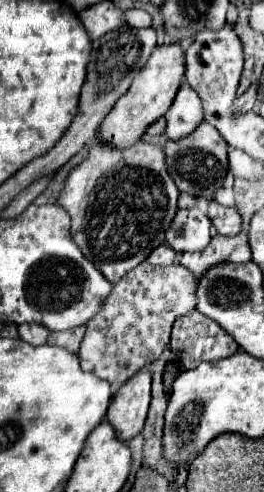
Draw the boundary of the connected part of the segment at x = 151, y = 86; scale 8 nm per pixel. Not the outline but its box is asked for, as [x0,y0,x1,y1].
[99,43,185,149]

